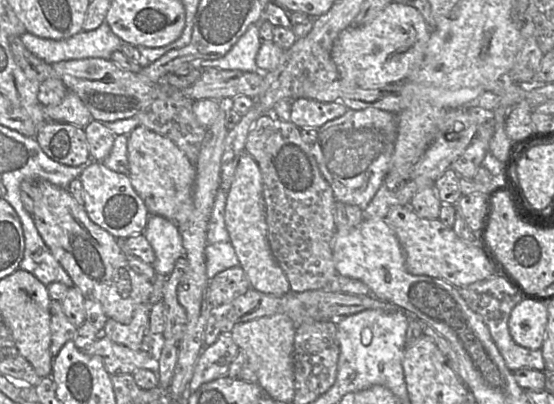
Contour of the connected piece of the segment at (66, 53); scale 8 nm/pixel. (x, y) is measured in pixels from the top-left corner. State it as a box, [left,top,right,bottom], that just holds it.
[19,21,124,64]

